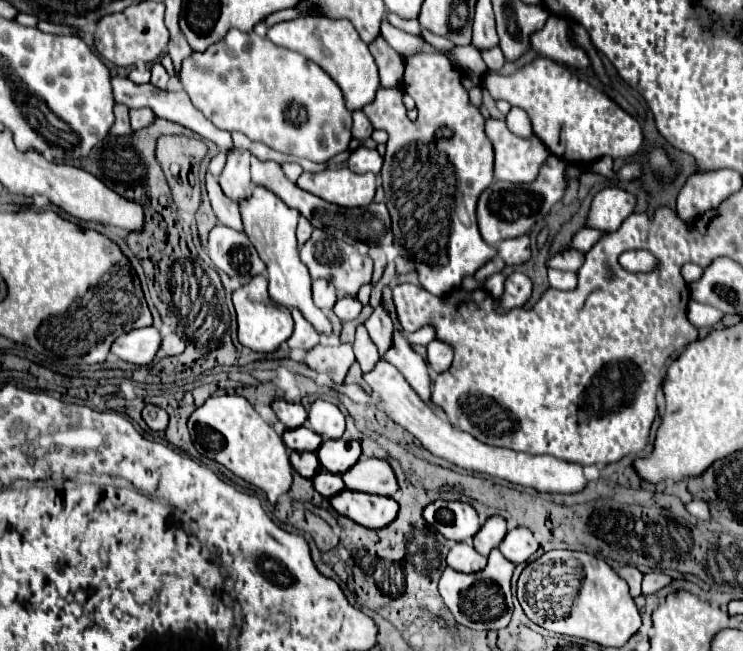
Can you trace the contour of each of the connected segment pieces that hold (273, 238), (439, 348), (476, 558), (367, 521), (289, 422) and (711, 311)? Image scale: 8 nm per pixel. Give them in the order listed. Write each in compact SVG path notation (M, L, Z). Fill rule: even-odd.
M257 185L251 199L245 203L239 203L241 207L241 217L245 225L245 233L253 247L257 249L259 257L267 265L267 279L269 279L269 295L273 297L275 303L281 303L287 309L299 309L305 319L313 323L313 327L319 331L319 335L333 335L333 327L329 323L329 317L313 305L311 299L311 277L307 267L299 259L299 249L297 249L297 219L299 213L297 209L281 203L281 199L269 191L267 187Z
M431 341L427 345L427 361L429 361L429 367L435 371L435 373L443 373L451 367L451 361L453 361L453 349L441 341Z
M461 541L457 545L453 545L449 549L449 555L447 555L447 565L461 571L461 573L475 573L475 571L481 571L485 569L487 565L487 557L479 555L473 547L473 543L469 541Z
M343 489L335 497L329 499L333 509L369 529L381 529L389 521L395 519L399 511L399 503L391 497L383 495L369 495L359 491Z
M279 399L279 401L273 403L273 411L285 423L287 429L301 427L307 421L307 409L303 405L299 405L299 403L287 403L287 401Z
M689 301L687 317L695 327L713 327L715 323L719 323L725 317L725 313L711 305L705 305L699 301Z

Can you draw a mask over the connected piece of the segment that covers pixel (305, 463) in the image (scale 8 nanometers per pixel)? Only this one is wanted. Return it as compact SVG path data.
M293 451L291 453L291 465L293 465L293 469L297 471L297 473L301 473L303 477L307 477L307 479L311 479L311 477L315 477L319 471L321 471L321 465L319 465L319 459L317 459L317 455L315 453L297 453L297 451Z

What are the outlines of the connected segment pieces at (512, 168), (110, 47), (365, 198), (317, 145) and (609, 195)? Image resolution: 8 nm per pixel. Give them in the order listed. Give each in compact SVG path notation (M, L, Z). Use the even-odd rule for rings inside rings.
M489 117L485 133L495 147L495 179L511 183L531 183L541 163L547 159L547 147L537 139L521 139L511 133L503 119Z
M141 1L133 7L127 7L121 13L105 15L95 29L95 47L107 61L121 67L151 63L165 51L169 41L169 31L163 23L163 13L165 13L163 3Z
M325 169L321 173L303 173L297 185L339 207L365 207L375 197L375 175L357 175L349 169Z
M231 29L207 51L193 51L187 59L183 59L179 79L193 105L197 105L221 129L241 131L251 141L261 141L277 151L305 157L313 163L325 163L333 155L349 149L351 113L345 107L339 85L301 53L279 47L267 37L255 35L253 31L243 33L239 29Z
M607 187L593 197L585 226L604 232L616 231L633 213L633 207L635 197L631 193L617 187Z

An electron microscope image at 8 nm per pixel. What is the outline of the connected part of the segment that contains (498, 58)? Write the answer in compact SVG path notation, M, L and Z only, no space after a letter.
M491 47L491 49L489 50L481 51L481 57L483 57L485 65L487 65L489 69L493 69L493 71L501 69L501 67L503 67L503 63L505 63L505 57L503 57L503 51L501 51L499 47Z

